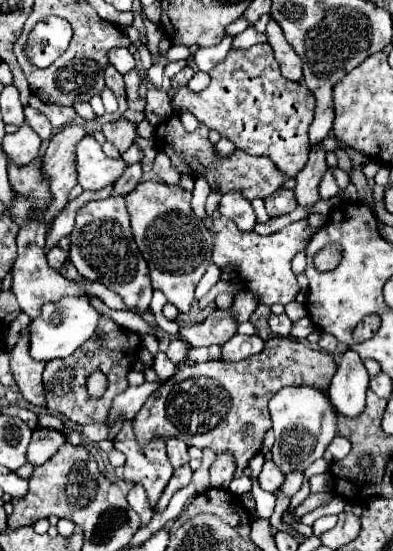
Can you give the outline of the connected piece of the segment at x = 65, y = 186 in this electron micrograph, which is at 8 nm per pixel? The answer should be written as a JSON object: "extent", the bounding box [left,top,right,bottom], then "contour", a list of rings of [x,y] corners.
{"extent":[43,124,87,226],"contour":[[[69,124],[57,132],[49,148],[43,156],[43,172],[49,176],[53,202],[45,212],[45,222],[51,226],[53,218],[67,204],[67,196],[71,188],[77,184],[77,168],[75,168],[75,144],[87,136],[87,128],[79,124]]]}

